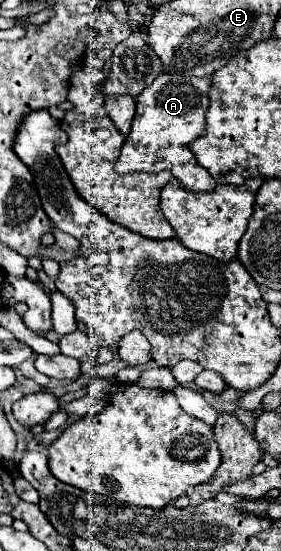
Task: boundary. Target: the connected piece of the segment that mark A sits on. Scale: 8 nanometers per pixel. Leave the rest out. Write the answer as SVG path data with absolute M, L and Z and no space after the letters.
M166 73L166 77L156 77L156 81L136 97L136 115L122 145L120 157L116 159L116 171L156 173L170 169L182 187L190 191L212 191L216 181L190 151L190 143L202 137L206 131L206 111L210 105L208 93L210 79L206 77L182 77L172 73Z

